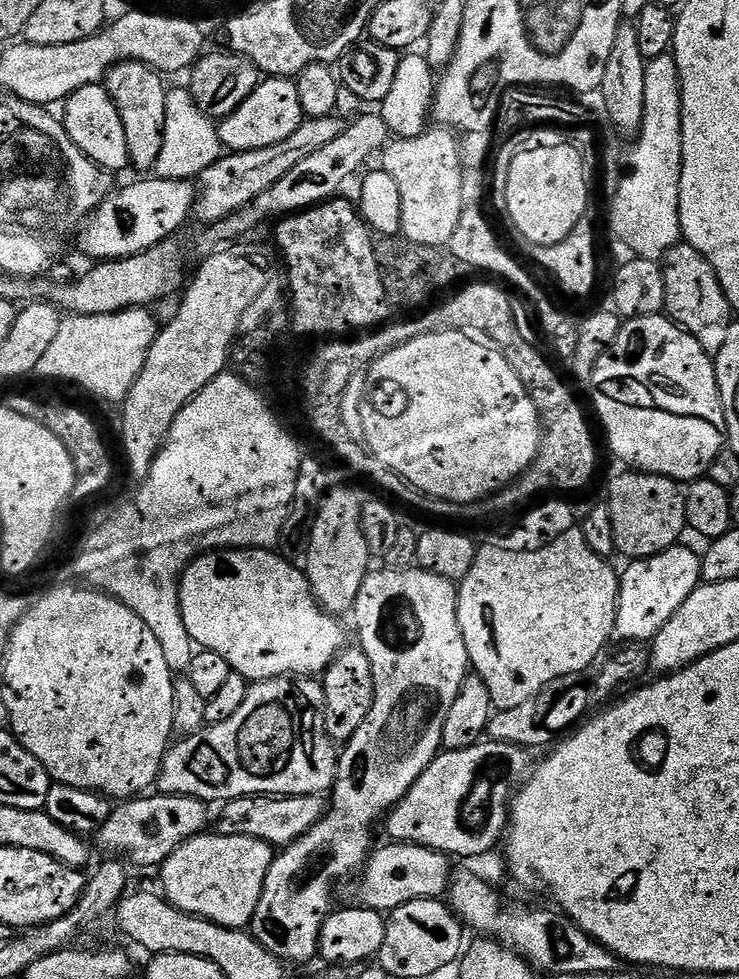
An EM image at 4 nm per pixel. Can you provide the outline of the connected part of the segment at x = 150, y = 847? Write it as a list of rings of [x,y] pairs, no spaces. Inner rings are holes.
[[[144,794],[129,799],[121,806],[113,807],[112,817],[95,833],[94,840],[112,858],[133,860],[144,868],[155,869],[178,850],[181,844],[194,836],[201,835],[208,824],[209,805],[193,796],[169,796],[167,794]]]

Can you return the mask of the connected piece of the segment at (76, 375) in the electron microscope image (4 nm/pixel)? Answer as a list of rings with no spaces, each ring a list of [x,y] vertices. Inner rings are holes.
[[[142,307],[93,316],[69,315],[62,320],[57,338],[51,342],[35,371],[48,380],[81,384],[86,391],[104,400],[123,402],[138,374],[142,374],[150,346],[156,340],[158,323],[148,312],[151,311],[147,307]]]

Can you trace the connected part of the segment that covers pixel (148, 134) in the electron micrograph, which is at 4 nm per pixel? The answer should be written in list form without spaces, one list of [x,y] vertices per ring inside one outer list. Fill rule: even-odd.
[[[123,60],[120,64],[116,64],[108,71],[108,75],[104,77],[102,83],[104,89],[110,94],[110,98],[114,102],[114,106],[118,110],[118,118],[122,118],[122,130],[126,130],[126,146],[128,147],[128,162],[129,165],[134,169],[137,168],[137,173],[148,174],[153,171],[158,162],[158,154],[162,152],[162,134],[164,133],[164,127],[166,126],[166,94],[168,93],[168,88],[166,83],[164,84],[165,77],[161,73],[157,72],[156,69],[146,66],[142,62],[137,60]]]

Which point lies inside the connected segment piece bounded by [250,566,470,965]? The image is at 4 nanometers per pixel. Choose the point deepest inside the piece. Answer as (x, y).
(408, 620)

